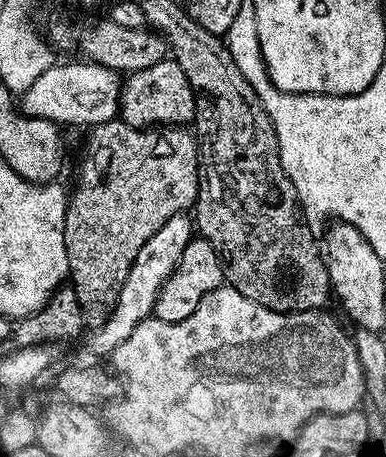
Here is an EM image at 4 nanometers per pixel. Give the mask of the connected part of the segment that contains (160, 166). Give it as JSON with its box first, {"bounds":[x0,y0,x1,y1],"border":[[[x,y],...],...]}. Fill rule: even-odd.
{"bounds":[64,119,200,327],"border":[[[115,119],[110,122],[105,122],[102,125],[95,125],[89,130],[90,133],[86,137],[86,150],[82,153],[82,162],[78,165],[78,182],[74,185],[74,193],[69,194],[68,200],[66,202],[66,222],[64,223],[64,243],[66,244],[66,250],[68,251],[68,267],[70,272],[68,274],[68,285],[74,289],[76,299],[79,300],[80,311],[82,312],[85,324],[90,327],[97,327],[104,324],[108,318],[112,315],[112,311],[116,307],[118,302],[118,296],[120,295],[120,287],[124,287],[124,279],[128,279],[128,271],[132,267],[132,263],[138,259],[138,252],[140,247],[144,247],[144,243],[148,243],[148,239],[152,239],[152,235],[156,231],[160,231],[160,227],[164,227],[164,223],[168,223],[168,219],[172,219],[172,215],[181,213],[183,211],[189,210],[193,206],[194,202],[198,200],[198,171],[200,168],[200,158],[198,156],[198,143],[195,134],[191,132],[189,128],[186,127],[149,127],[143,129],[136,129],[129,126],[128,123],[122,121],[121,119]]]}

